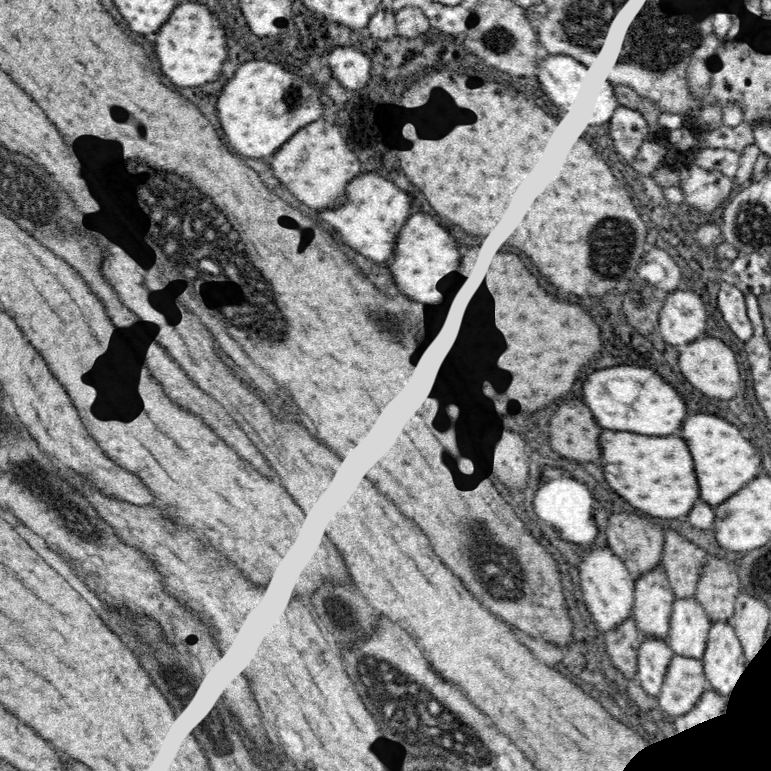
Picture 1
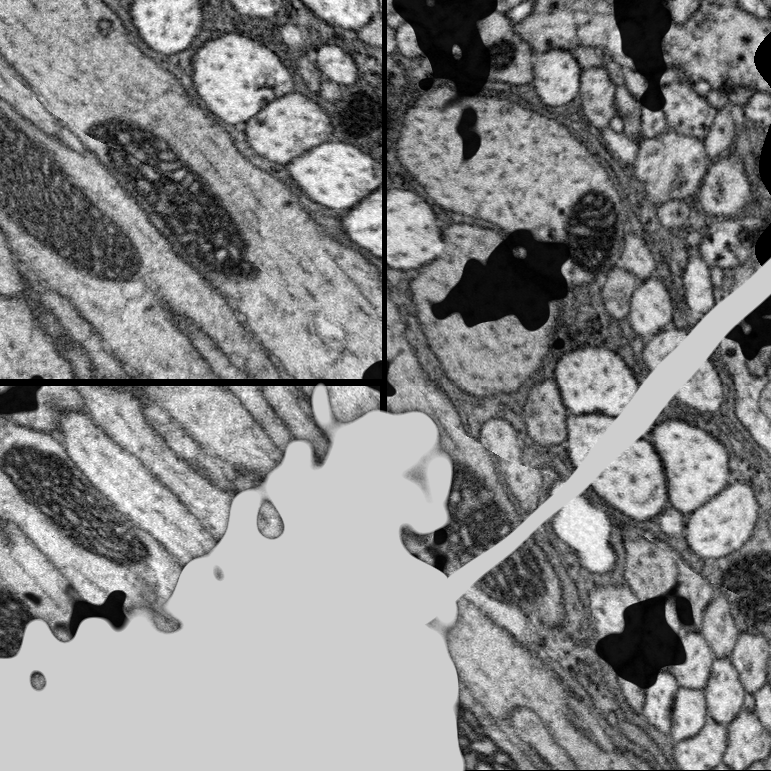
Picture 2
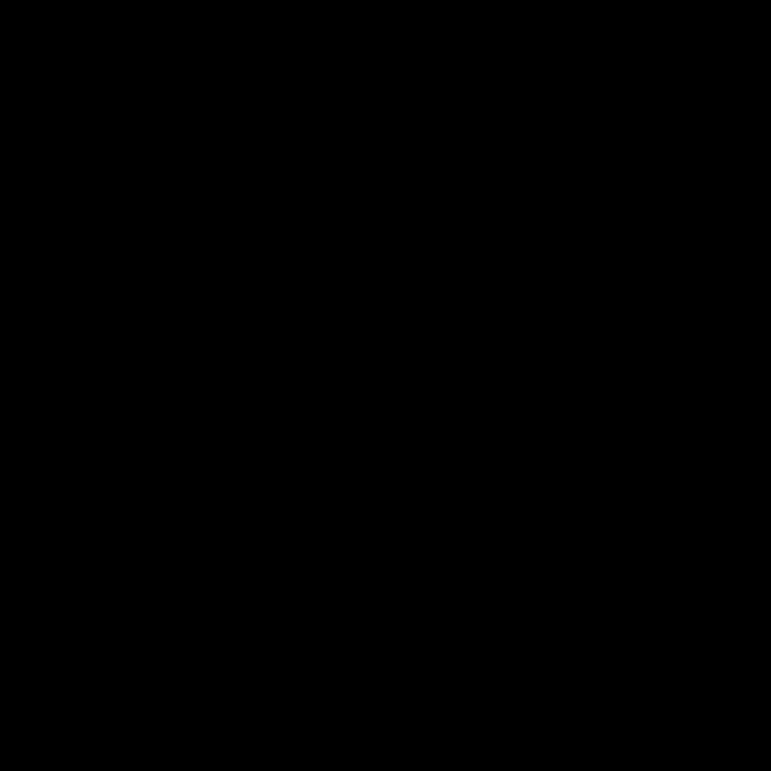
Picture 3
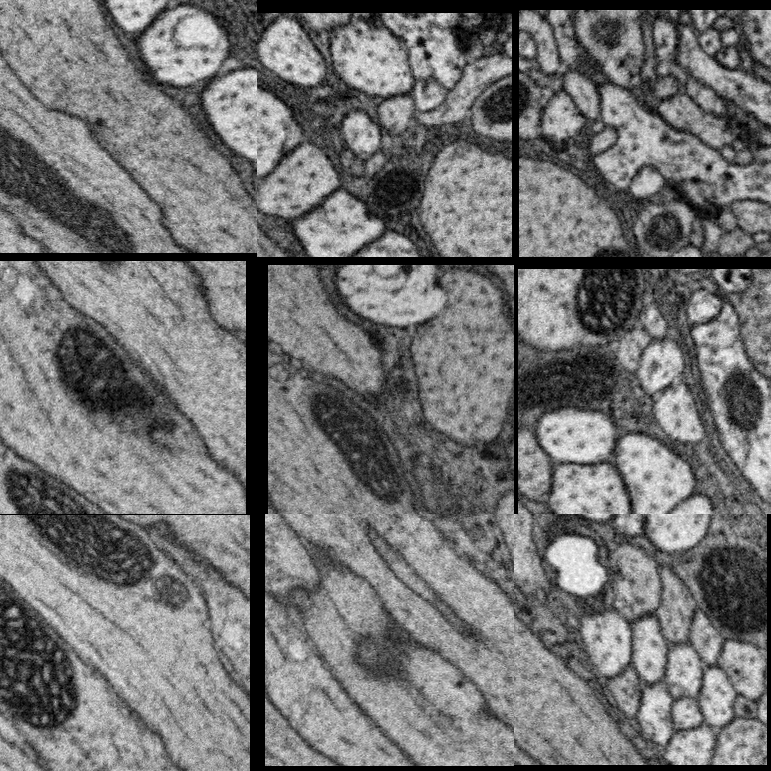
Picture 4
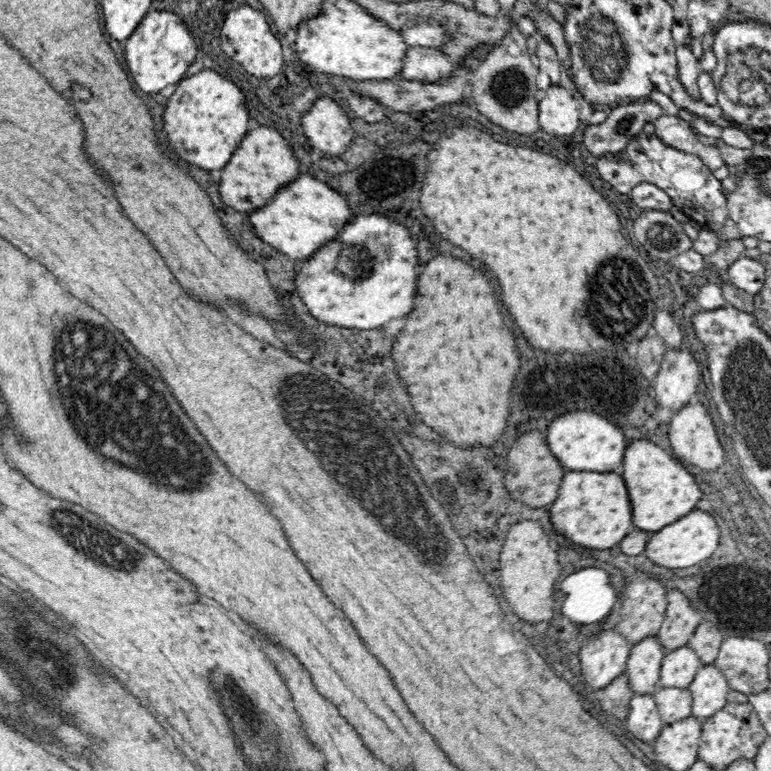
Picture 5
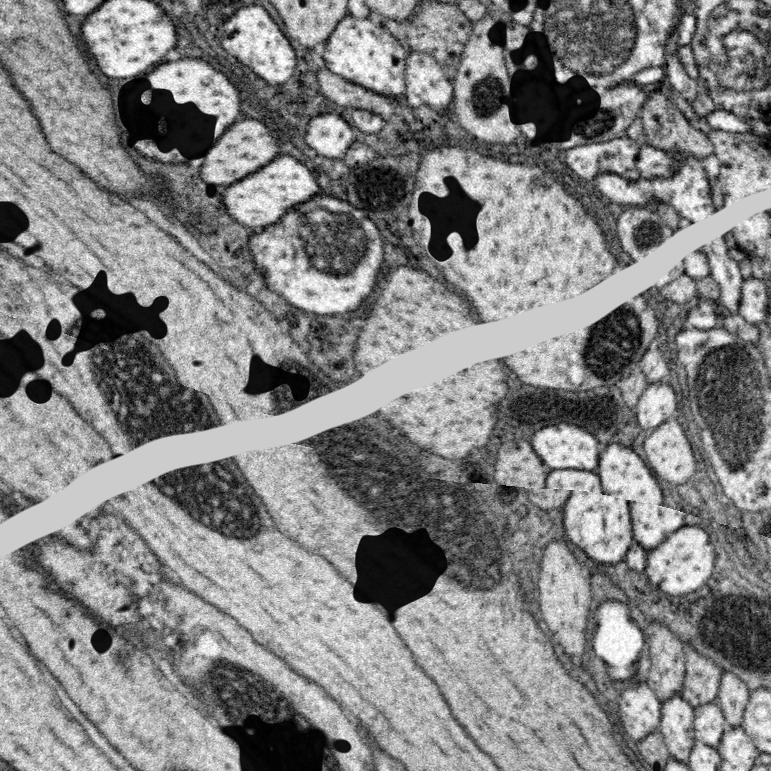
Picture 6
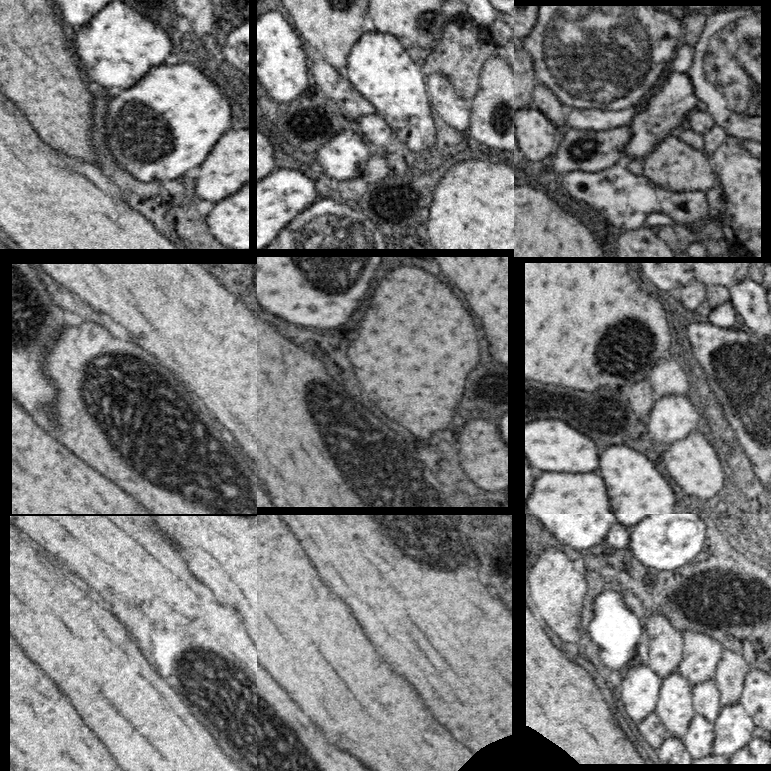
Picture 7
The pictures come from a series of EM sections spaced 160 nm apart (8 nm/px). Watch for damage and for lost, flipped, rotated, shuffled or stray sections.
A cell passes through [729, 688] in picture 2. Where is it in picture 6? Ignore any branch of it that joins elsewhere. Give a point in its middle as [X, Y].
[739, 757]

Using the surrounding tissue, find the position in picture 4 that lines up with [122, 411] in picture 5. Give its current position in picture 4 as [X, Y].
[121, 403]

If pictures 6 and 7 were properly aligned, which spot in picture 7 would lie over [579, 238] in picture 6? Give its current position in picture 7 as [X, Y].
[581, 246]

